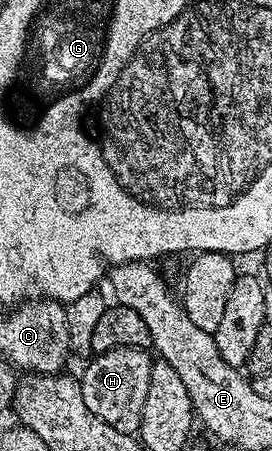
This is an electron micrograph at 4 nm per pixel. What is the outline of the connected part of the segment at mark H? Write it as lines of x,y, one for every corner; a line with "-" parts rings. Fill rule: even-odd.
113,348
104,354
96,354
92,362
81,373
81,396
85,396
85,404
93,416
100,418
105,424
117,428
117,432
138,435
141,428
141,412
145,412
145,400
149,396
149,372
152,355
147,350
137,348

